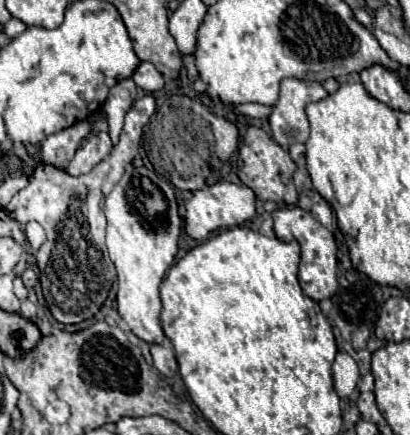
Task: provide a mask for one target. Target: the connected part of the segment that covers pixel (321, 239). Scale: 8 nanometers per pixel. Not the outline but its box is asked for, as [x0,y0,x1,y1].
[273,207,339,301]

